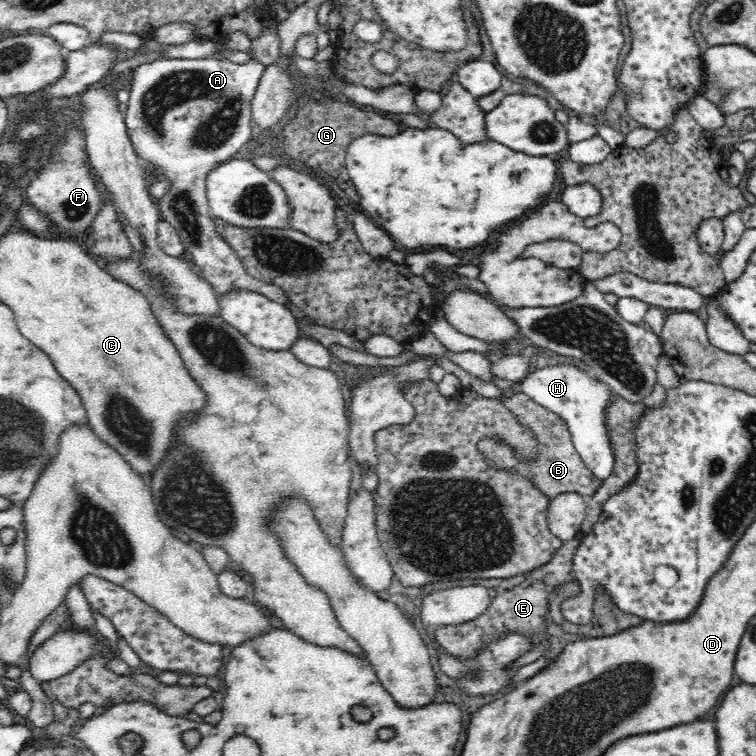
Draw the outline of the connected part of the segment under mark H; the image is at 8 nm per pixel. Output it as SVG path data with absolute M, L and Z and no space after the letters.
M563 362L528 373L519 382L519 391L566 421L574 448L596 478L604 480L612 474L615 452L609 437L605 410L613 403L616 394L603 380L591 374L591 370L583 363Z

